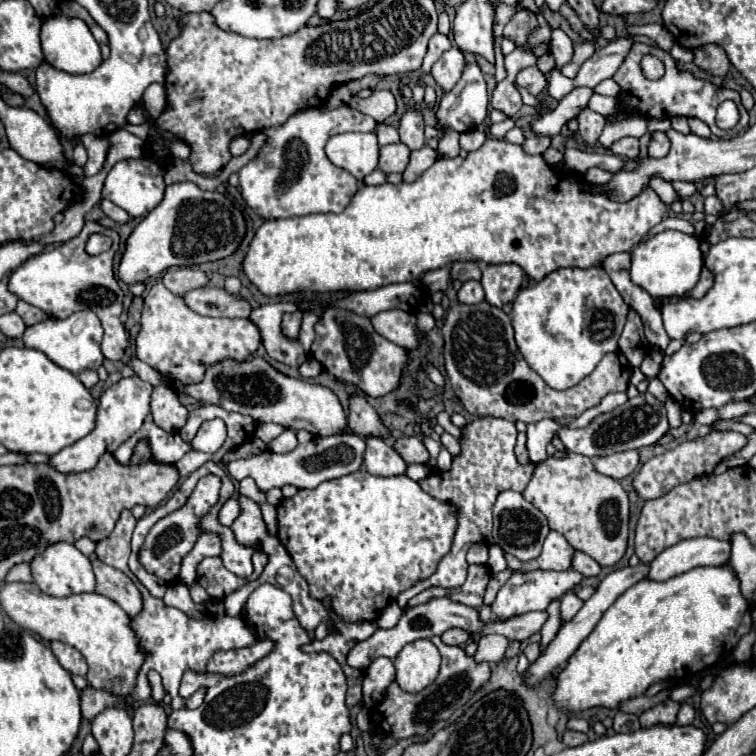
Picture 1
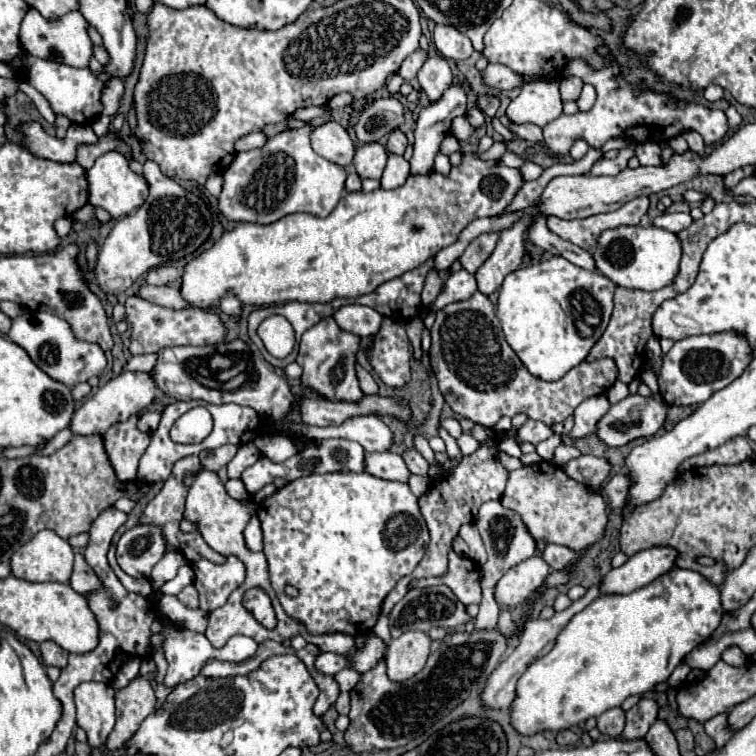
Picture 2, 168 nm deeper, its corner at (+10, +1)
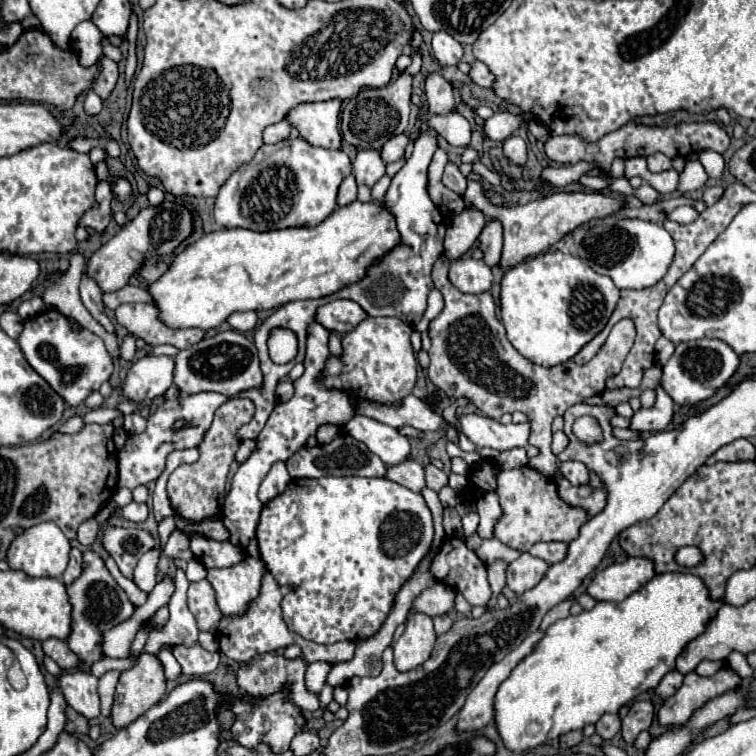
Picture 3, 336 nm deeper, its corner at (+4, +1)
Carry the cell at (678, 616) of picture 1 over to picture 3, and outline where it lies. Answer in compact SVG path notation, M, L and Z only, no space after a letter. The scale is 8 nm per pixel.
M660 573L620 603L600 601L590 611L552 623L534 645L534 651L512 669L510 677L502 681L494 695L494 723L502 743L510 751L524 753L572 729L584 729L604 713L618 713L622 705L654 689L666 673L674 671L680 651L704 631L704 623L716 615L720 603L708 599L700 577L690 573Z

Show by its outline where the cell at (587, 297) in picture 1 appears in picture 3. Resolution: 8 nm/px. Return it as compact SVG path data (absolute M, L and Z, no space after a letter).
M562 251L540 253L512 269L500 281L500 317L510 343L532 363L552 367L572 359L608 323L620 289L594 273L582 259Z

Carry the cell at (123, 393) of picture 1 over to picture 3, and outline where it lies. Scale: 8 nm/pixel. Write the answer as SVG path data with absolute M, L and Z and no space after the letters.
M146 355L138 359L126 377L124 397L132 401L152 399L164 395L164 391L174 383L174 359L168 355Z

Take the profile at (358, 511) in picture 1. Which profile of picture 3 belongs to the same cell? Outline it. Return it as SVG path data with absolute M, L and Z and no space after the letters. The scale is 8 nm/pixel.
M386 477L292 479L284 493L264 505L256 527L260 559L280 585L292 587L282 599L288 629L314 643L372 637L386 621L400 587L430 551L432 537L432 515L424 497Z

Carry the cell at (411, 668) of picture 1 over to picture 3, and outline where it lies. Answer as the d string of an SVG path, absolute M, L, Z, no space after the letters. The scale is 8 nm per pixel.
M412 613L406 619L406 629L394 647L394 665L398 671L412 671L422 665L434 647L436 633L432 617L426 613Z

